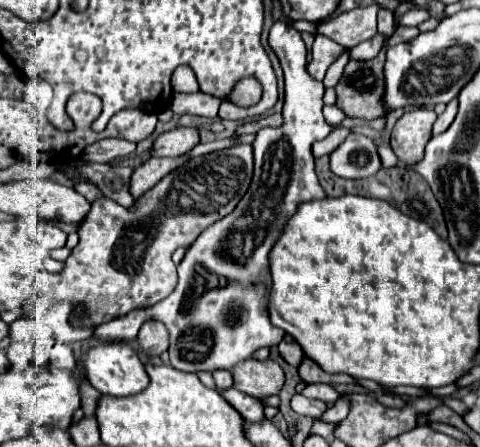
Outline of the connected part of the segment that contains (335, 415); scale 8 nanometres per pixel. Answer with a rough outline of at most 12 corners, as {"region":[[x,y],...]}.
{"region":[[342,398],[322,416],[326,422],[340,422],[350,412]]}

